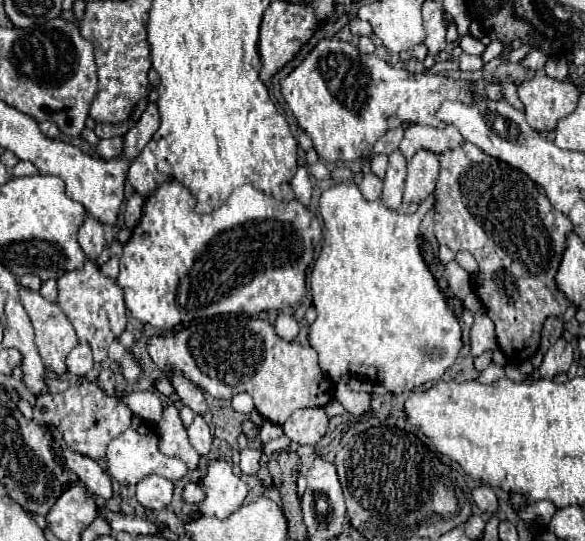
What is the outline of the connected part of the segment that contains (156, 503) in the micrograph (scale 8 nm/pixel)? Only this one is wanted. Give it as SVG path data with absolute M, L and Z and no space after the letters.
M152 473L150 477L142 477L142 481L138 481L136 497L146 509L160 511L170 503L172 491L174 491L174 481Z

